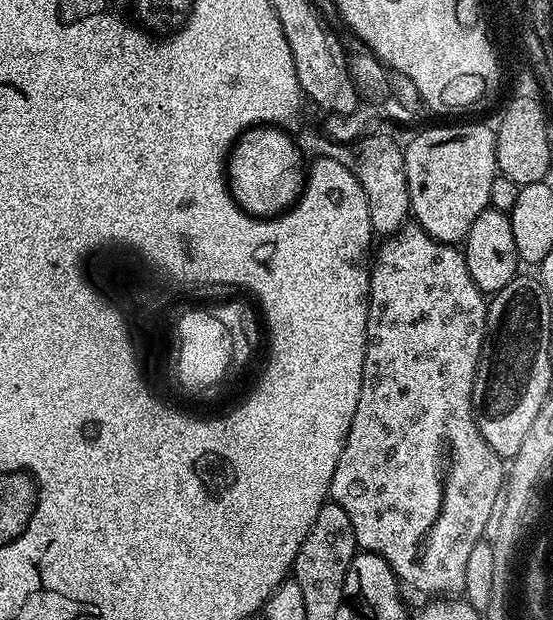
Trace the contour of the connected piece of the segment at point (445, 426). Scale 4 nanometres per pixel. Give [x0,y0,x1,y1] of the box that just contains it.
[329,223,504,598]

